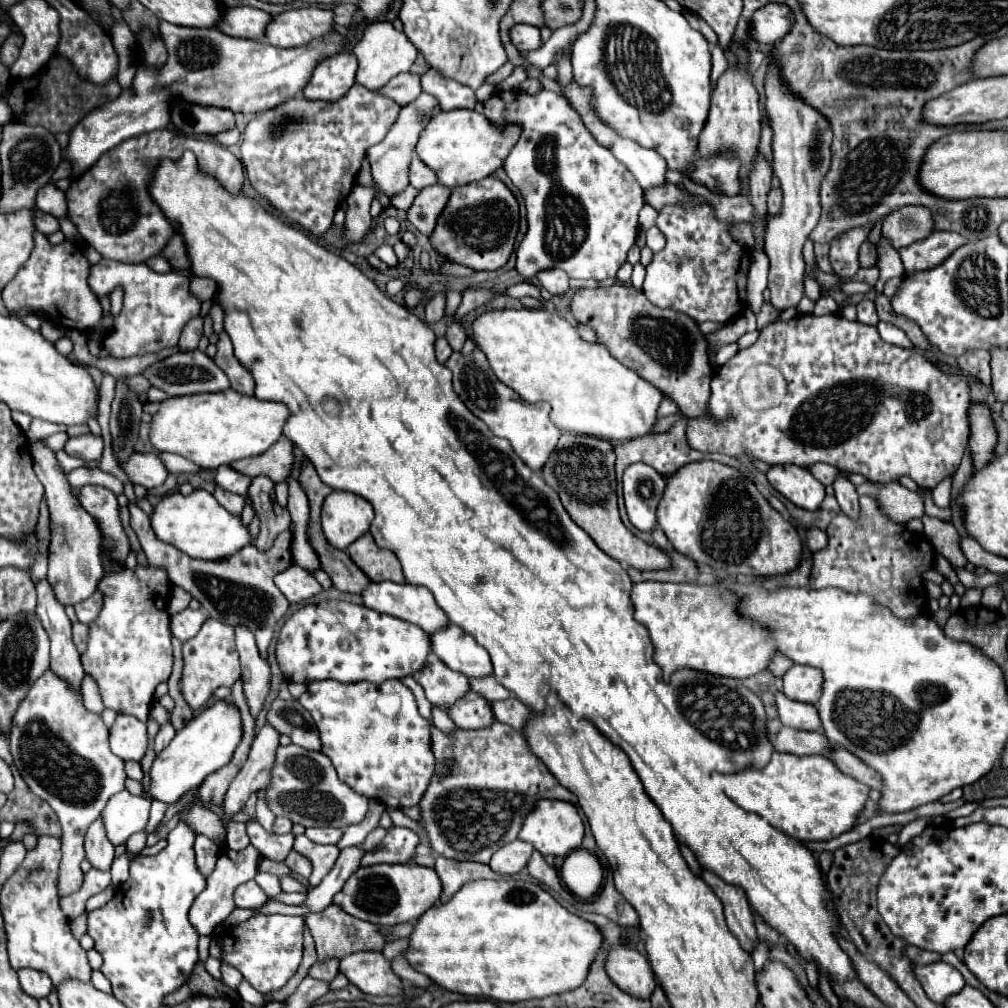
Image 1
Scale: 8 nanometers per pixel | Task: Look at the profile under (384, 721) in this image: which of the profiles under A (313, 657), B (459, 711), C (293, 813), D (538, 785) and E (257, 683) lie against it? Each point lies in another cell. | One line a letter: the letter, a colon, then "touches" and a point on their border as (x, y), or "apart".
A: touches (353, 682)
B: apart
C: touches (341, 778)
D: touches (432, 745)
E: apart

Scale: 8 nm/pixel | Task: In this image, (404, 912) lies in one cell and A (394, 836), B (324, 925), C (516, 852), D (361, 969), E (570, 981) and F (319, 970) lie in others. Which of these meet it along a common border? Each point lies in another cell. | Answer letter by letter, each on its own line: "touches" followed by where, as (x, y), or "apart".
A: touches (388, 862)
B: touches (354, 915)
C: apart
D: apart
E: touches (426, 911)
F: apart

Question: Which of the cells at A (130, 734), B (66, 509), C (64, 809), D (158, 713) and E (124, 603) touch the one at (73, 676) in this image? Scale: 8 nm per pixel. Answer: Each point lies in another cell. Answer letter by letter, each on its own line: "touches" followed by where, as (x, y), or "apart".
A: apart
B: touches (54, 593)
C: touches (63, 678)
D: apart
E: touches (81, 663)

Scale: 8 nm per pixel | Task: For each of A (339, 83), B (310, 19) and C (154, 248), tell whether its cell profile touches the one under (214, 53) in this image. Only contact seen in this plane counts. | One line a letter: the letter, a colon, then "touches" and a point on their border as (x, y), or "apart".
A: touches (316, 67)
B: touches (298, 45)
C: touches (117, 145)

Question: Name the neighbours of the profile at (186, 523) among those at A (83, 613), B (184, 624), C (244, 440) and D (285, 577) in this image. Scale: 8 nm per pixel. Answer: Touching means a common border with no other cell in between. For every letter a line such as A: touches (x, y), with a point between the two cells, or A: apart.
A: apart
B: apart
C: apart
D: apart

